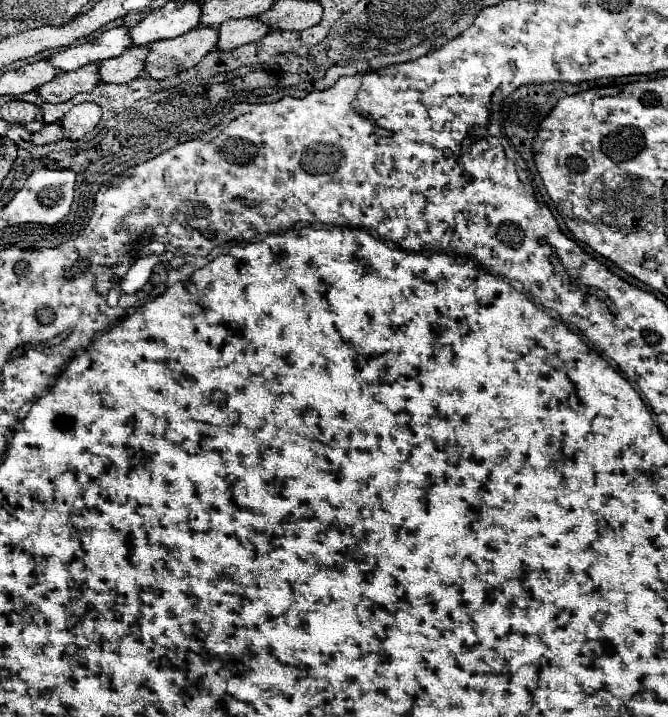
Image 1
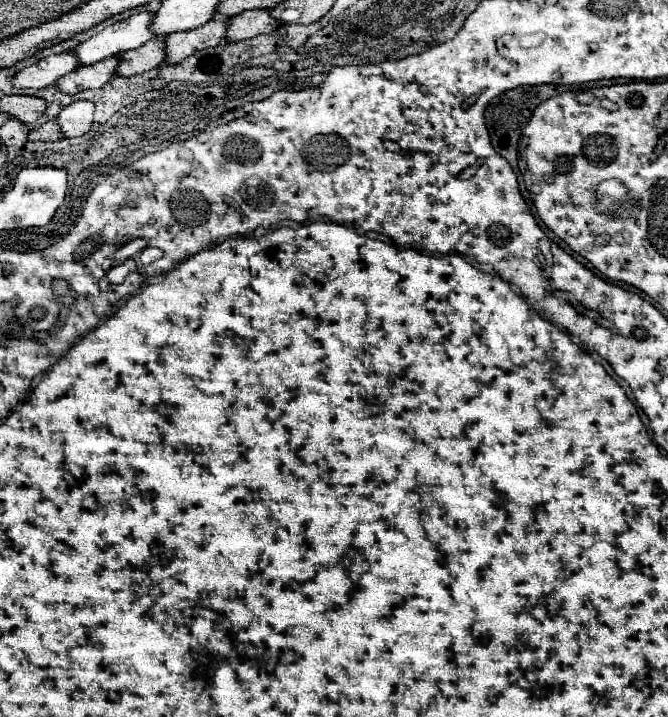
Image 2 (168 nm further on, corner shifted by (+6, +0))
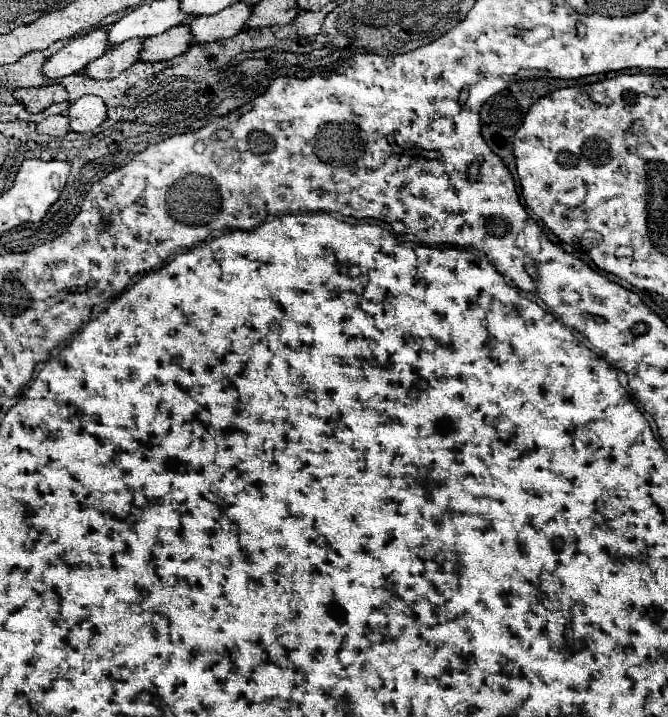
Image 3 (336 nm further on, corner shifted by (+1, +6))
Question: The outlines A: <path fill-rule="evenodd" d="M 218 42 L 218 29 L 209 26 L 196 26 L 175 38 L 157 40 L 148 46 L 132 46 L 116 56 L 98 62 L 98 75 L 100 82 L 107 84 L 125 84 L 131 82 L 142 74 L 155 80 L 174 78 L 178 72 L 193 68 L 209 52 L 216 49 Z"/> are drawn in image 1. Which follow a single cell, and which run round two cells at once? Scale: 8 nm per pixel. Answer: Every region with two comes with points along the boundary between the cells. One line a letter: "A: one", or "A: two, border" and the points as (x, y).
A: two, border (149, 47), (143, 60), (143, 73)

